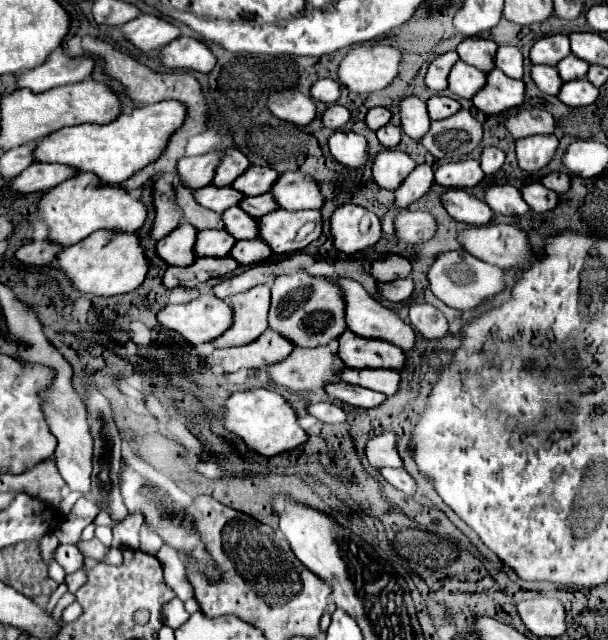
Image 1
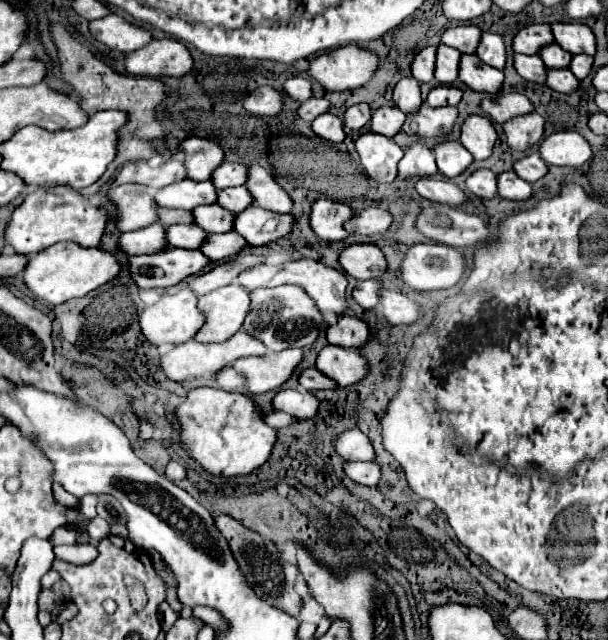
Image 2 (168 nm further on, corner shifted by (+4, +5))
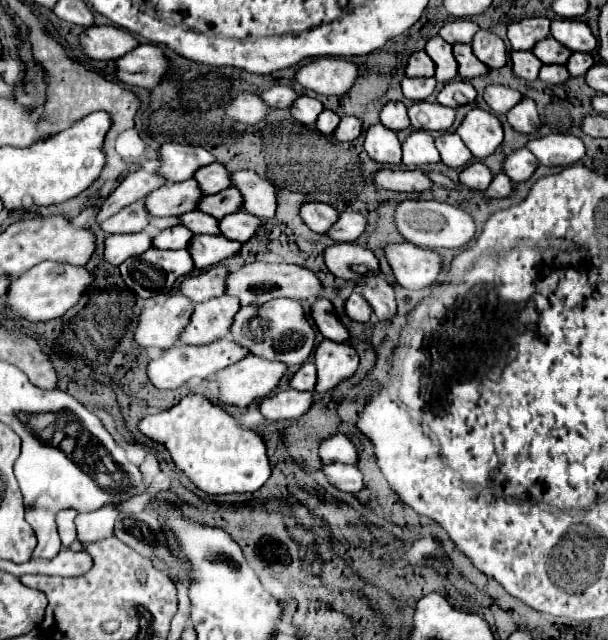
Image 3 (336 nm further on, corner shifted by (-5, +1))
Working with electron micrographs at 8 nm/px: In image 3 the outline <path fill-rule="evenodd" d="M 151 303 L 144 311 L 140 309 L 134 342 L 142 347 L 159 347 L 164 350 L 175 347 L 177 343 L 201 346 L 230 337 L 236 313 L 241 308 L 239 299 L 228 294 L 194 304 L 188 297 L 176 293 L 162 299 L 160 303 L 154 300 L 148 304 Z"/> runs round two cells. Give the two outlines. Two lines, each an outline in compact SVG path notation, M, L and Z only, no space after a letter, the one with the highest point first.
M176 293L176 295L162 299L160 303L154 300L148 304L151 303L152 305L146 307L144 311L140 309L138 325L134 332L134 342L142 347L159 347L164 350L175 347L190 324L190 318L195 308L194 302L186 296Z
M228 294L196 303L190 324L178 343L201 346L230 337L231 327L240 308L239 299Z

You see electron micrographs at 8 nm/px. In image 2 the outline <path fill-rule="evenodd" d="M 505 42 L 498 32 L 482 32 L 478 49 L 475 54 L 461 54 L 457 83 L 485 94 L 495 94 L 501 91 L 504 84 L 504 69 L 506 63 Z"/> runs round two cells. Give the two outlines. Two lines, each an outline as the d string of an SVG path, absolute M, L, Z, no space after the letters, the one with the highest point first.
M482 32L475 55L490 67L503 70L506 63L505 42L498 32Z
M461 54L457 83L485 94L501 91L504 84L504 73L479 60L475 54Z

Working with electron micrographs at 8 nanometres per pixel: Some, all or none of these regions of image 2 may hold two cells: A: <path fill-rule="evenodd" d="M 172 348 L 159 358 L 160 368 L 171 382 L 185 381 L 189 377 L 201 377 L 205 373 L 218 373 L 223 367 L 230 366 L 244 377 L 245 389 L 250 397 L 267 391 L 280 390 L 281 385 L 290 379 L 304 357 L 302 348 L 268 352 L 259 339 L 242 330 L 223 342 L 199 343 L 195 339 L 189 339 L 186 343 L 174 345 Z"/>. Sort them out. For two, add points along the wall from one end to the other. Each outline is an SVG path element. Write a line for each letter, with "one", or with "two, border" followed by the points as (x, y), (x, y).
A: two, border (267, 352), (259, 355), (242, 356), (236, 359), (230, 366)

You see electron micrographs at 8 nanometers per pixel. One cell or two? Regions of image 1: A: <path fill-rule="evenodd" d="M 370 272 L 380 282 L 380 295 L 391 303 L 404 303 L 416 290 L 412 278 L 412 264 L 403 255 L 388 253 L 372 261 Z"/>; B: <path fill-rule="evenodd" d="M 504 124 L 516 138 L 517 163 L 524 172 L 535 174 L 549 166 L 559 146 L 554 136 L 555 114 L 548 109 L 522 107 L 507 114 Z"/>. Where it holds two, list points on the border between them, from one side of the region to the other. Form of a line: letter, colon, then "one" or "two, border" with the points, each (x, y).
A: two, border (411, 275), (395, 279), (380, 283)
B: two, border (553, 135), (536, 134), (516, 139)

